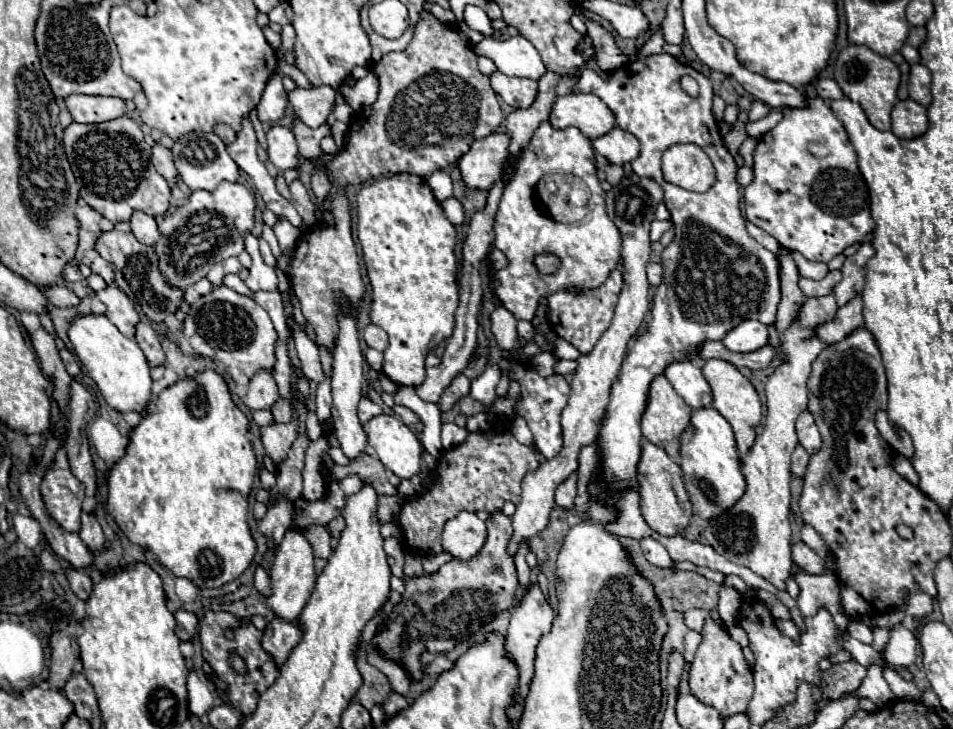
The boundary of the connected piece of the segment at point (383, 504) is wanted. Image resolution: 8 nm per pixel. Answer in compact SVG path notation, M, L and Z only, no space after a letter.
M397 494L392 497L380 497L378 499L378 509L376 509L376 517L380 523L392 523L396 521L400 511L400 497Z

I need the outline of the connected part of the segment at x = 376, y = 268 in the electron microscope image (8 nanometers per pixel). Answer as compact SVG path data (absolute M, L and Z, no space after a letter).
M398 173L382 181L364 185L358 193L358 239L364 253L364 263L372 283L372 313L374 325L382 327L390 337L390 347L384 351L382 371L396 383L418 387L426 379L424 359L430 349L454 333L454 315L458 309L458 259L454 255L456 229L444 217L444 211L424 177Z

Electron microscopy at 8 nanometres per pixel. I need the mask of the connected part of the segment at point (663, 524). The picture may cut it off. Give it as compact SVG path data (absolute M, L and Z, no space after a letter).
M644 441L642 457L638 463L638 483L640 483L642 515L644 515L646 523L650 525L650 529L660 535L668 535L668 537L682 533L690 521L692 505L690 505L688 493L684 489L682 469L674 463L672 457L666 455L666 451L662 447Z

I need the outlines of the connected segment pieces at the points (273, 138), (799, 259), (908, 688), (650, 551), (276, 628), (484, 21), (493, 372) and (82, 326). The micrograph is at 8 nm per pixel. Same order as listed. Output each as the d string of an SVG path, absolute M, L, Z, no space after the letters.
M274 125L268 133L268 155L278 171L298 169L298 147L294 133L288 127Z
M794 251L794 263L798 265L798 271L802 277L808 279L822 279L828 273L828 265L826 263L816 263L816 261L808 261L806 257L798 255L798 251Z
M884 669L882 671L888 687L892 689L894 697L896 699L910 699L910 701L916 701L916 685L910 683L910 681L904 681L898 673L894 673L892 669Z
M642 539L640 545L642 545L642 551L644 551L646 559L648 559L652 565L662 567L662 569L672 569L674 561L670 559L668 551L666 551L658 541L654 541L654 539Z
M276 617L264 629L262 647L274 659L276 667L280 667L288 659L292 647L300 641L300 637L302 637L302 629L298 627L298 623L288 623Z
M468 5L464 9L464 21L471 29L480 31L484 37L490 39L490 35L494 33L492 29L492 21L488 19L488 15L480 9L480 7L474 7L474 5Z
M490 363L488 369L486 369L478 379L472 381L470 395L472 395L478 403L490 407L490 405L494 403L494 399L496 399L494 389L496 389L496 383L500 381L500 375L502 375L502 371L498 371L498 363Z
M102 315L78 317L72 323L68 335L78 359L86 367L88 375L96 381L106 403L120 413L124 411L144 413L152 397L152 377L150 377L150 365L138 343L134 339L124 337L116 329L116 325L112 325Z

